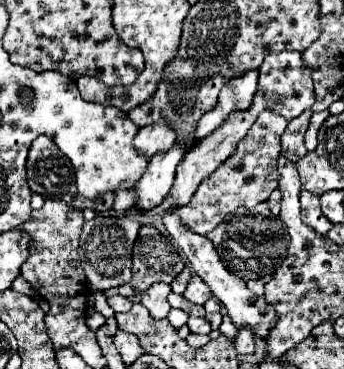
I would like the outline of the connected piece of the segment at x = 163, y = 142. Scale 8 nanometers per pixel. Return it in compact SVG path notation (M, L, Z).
M157 122L139 130L139 134L135 136L135 148L151 158L157 152L169 150L175 144L175 138L175 128L169 122Z

